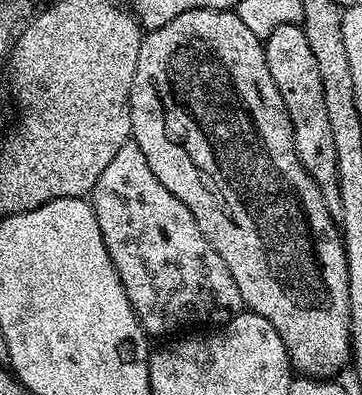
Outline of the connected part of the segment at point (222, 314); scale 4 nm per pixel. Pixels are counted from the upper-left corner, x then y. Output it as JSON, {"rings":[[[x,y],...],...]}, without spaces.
{"rings":[[[129,140],[126,144],[122,144],[122,148],[118,148],[114,160],[110,160],[110,164],[106,164],[106,172],[102,172],[102,176],[98,176],[98,184],[94,184],[90,201],[94,216],[98,220],[98,228],[104,237],[106,252],[110,252],[110,260],[122,280],[122,288],[126,288],[126,296],[130,300],[130,304],[140,321],[140,327],[144,329],[145,334],[155,336],[155,334],[173,333],[172,335],[175,335],[180,332],[175,332],[175,330],[180,330],[183,326],[219,328],[245,309],[242,292],[238,292],[238,284],[234,284],[234,276],[230,276],[230,268],[226,268],[226,260],[222,260],[222,256],[218,256],[218,252],[214,252],[210,240],[206,240],[202,228],[198,228],[190,208],[186,208],[186,204],[182,204],[182,200],[178,200],[178,196],[174,196],[174,192],[170,192],[170,188],[166,188],[158,180],[158,176],[154,176],[154,172],[150,172],[150,164],[146,164],[146,156],[142,156],[142,148],[138,148],[136,142]]]}

